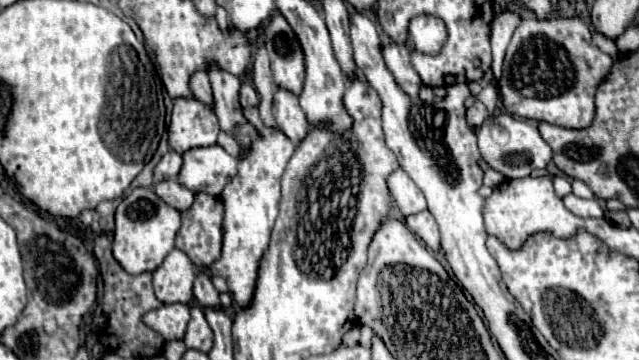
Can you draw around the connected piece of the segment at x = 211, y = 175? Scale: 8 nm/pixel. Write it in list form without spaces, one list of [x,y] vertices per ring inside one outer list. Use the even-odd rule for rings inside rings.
[[[219,144],[199,146],[183,154],[179,182],[193,192],[219,196],[225,184],[237,174],[237,160]]]

